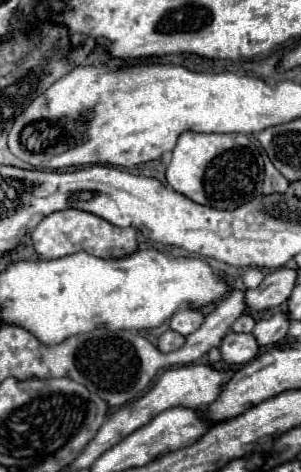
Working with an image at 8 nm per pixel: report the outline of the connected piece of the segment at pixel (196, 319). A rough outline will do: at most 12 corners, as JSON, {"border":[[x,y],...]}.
{"border":[[180,309],[170,329],[190,335],[202,325],[200,309]]}

